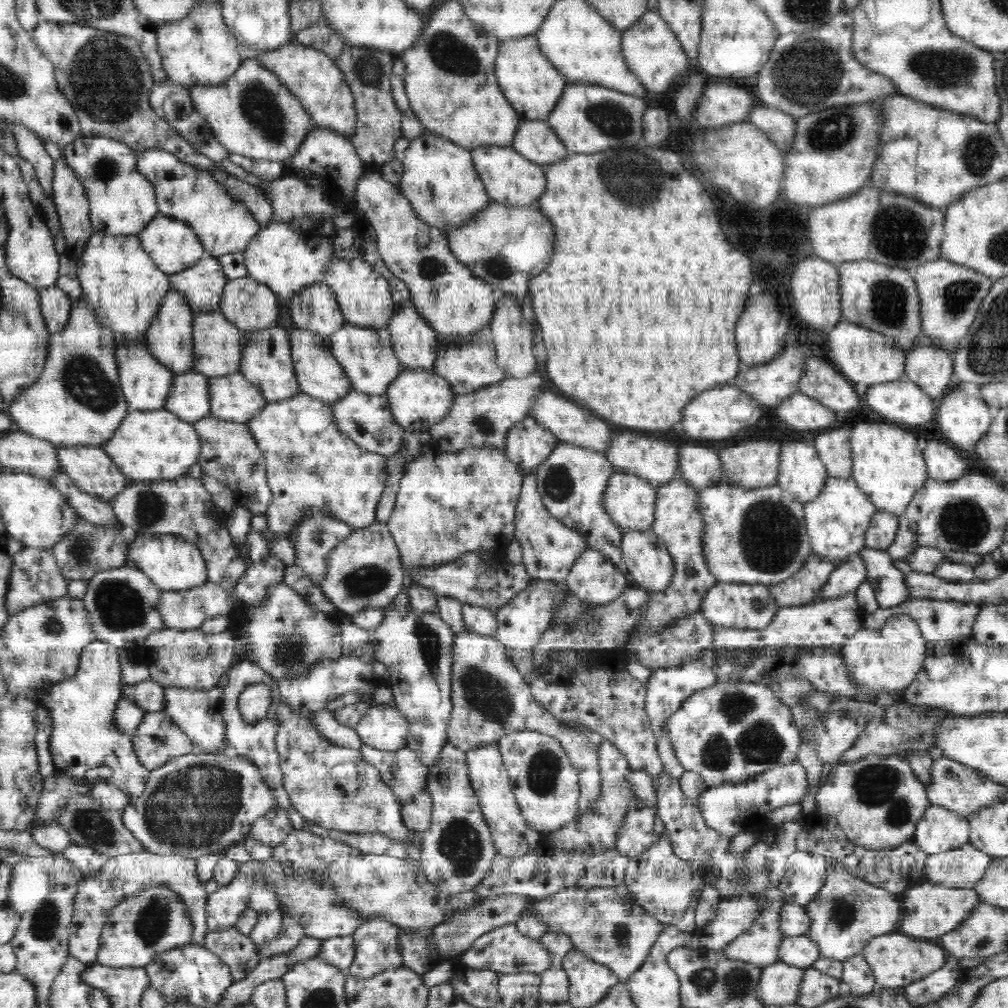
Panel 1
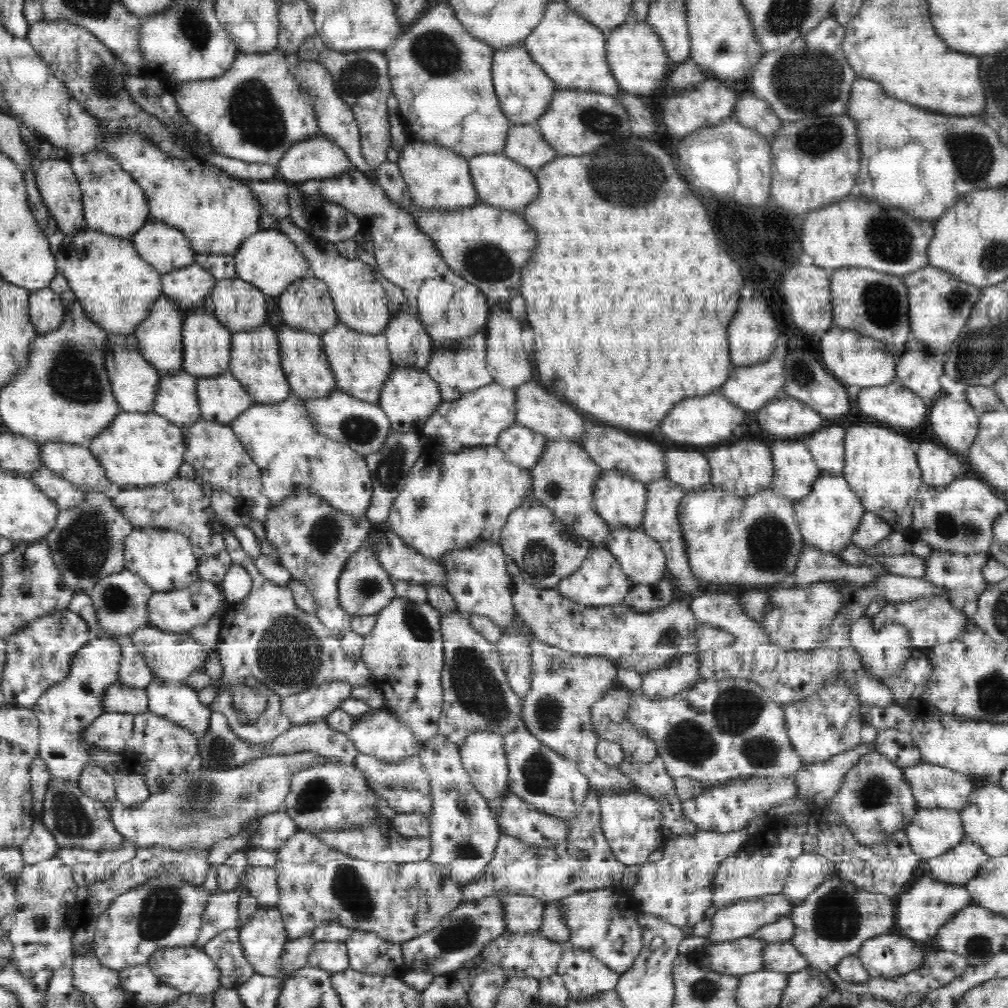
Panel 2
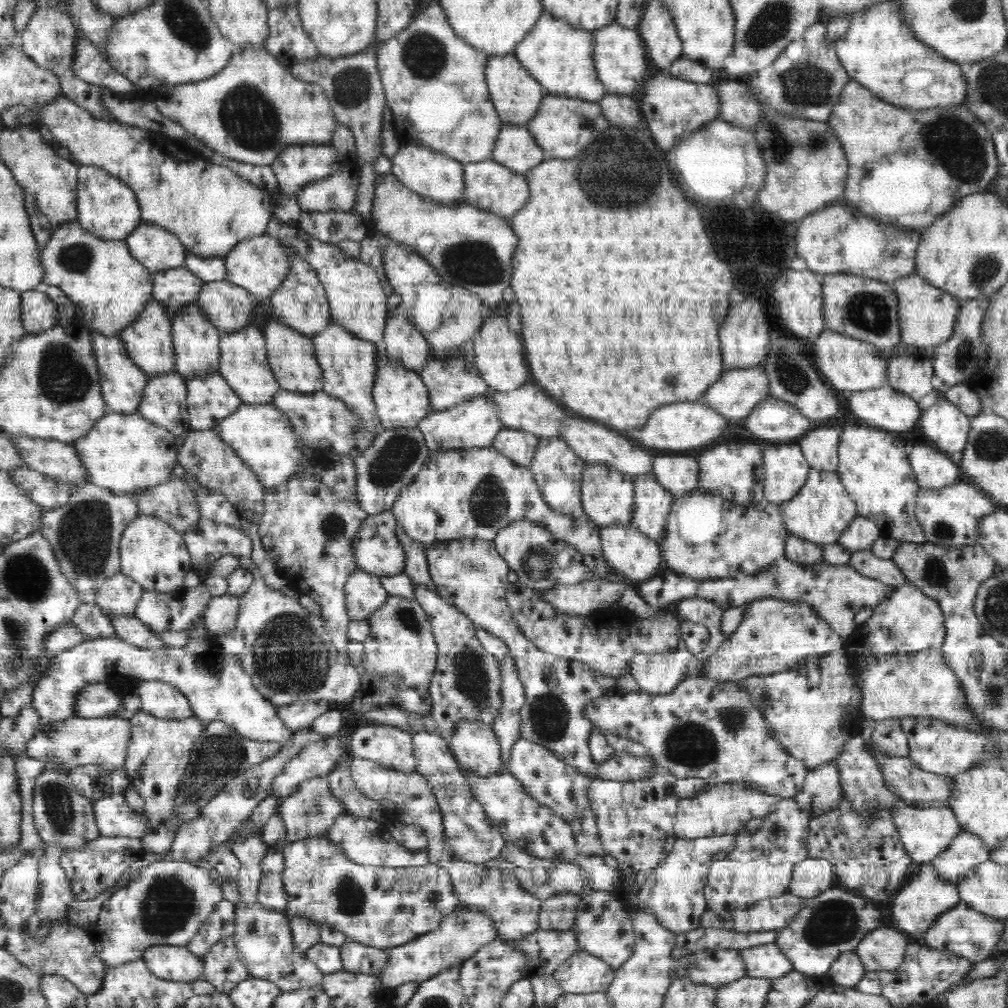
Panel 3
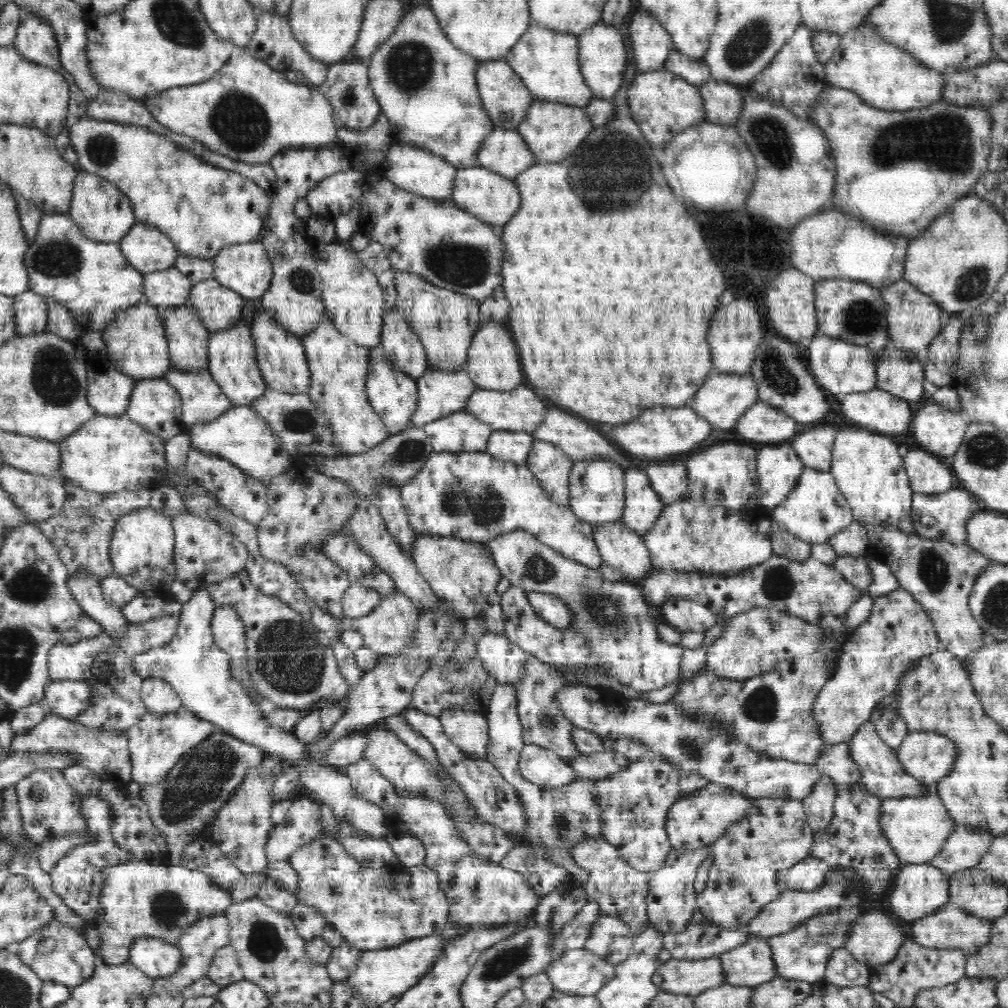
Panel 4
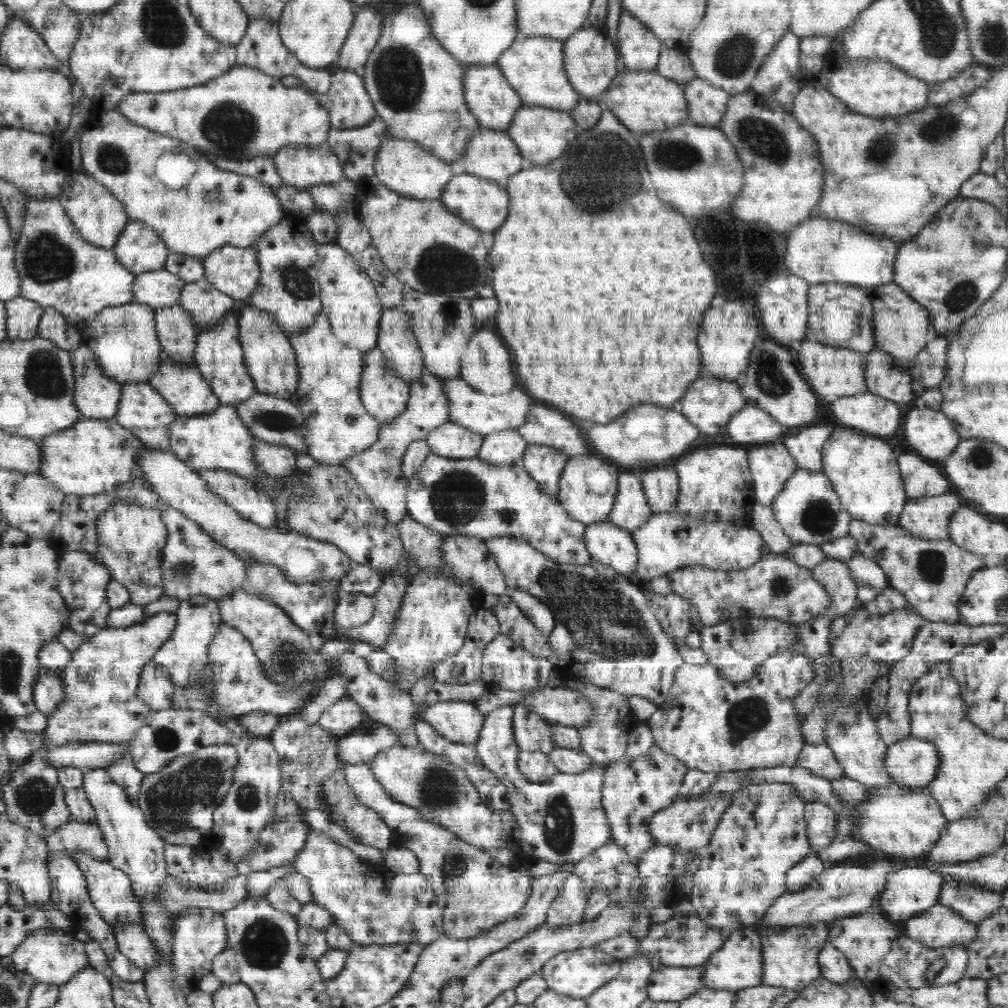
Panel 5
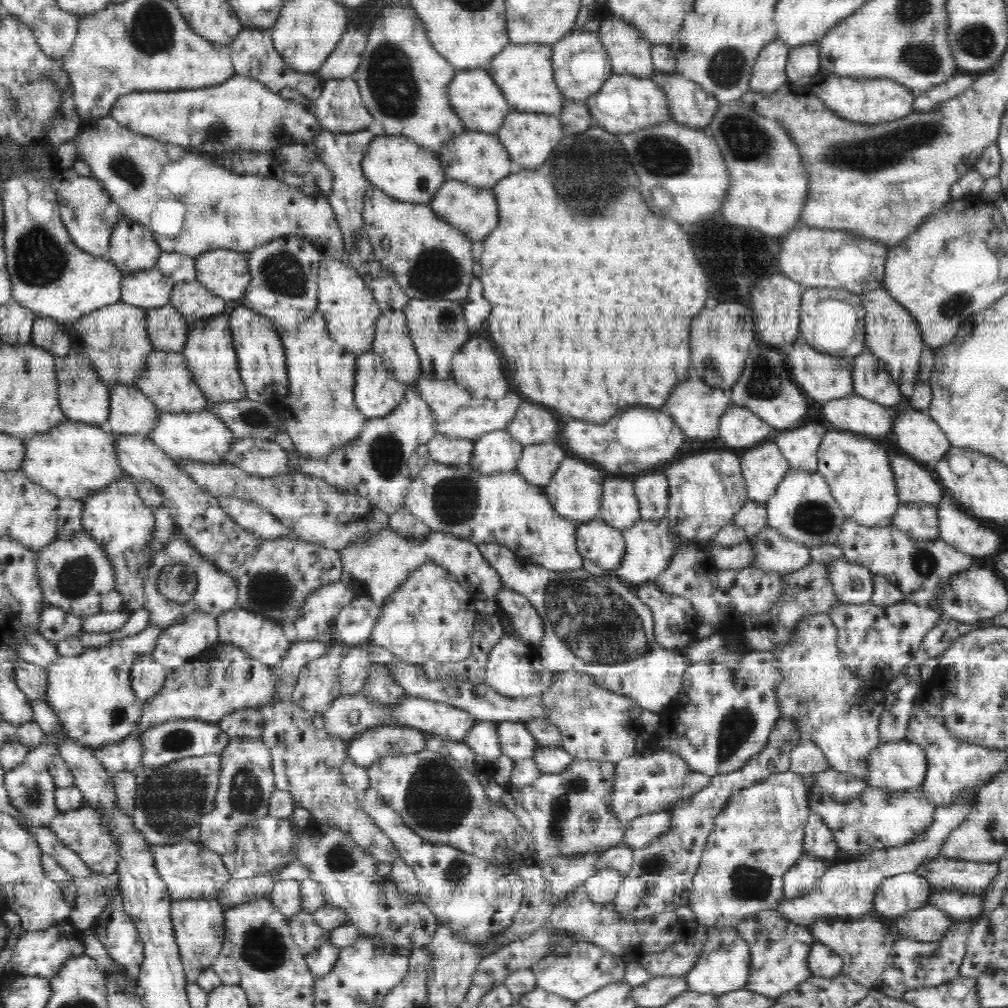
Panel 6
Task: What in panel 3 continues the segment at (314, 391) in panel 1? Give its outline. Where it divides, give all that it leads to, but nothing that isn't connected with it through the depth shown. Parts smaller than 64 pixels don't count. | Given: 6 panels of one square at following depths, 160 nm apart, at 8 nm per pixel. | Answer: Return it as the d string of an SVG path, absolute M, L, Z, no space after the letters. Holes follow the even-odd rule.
M268 322L262 331L266 339L268 364L280 388L297 393L322 391L323 374L315 357L312 336L300 334L288 324L278 322Z

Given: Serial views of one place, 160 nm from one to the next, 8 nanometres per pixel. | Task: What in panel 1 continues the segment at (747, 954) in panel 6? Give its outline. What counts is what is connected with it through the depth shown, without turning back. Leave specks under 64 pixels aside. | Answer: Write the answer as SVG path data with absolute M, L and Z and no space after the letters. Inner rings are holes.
M807 934L802 936L785 936L777 952L778 961L802 969L812 967L812 964L819 957L818 945L812 942Z

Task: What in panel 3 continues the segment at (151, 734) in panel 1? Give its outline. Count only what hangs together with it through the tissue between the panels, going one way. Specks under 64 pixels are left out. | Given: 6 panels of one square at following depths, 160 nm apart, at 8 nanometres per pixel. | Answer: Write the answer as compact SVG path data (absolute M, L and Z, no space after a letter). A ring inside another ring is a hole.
M136 712L130 718L131 739L127 746L125 772L144 800L143 813L148 819L147 831L141 836L146 853L165 853L175 839L173 815L174 798L188 766L191 750L196 739L204 732L205 723L198 717L182 720L160 719L144 712Z

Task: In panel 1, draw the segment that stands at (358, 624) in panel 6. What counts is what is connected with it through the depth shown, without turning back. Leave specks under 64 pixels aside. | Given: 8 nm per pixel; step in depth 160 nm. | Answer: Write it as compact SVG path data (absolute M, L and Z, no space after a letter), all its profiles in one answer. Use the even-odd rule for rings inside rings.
M374 521L366 528L355 529L355 532L348 536L345 542L336 546L336 549L330 556L326 571L328 571L326 572L327 576L323 579L320 589L334 604L336 611L346 616L352 616L370 608L385 609L401 594L400 592L402 592L404 587L405 574L403 573L398 546L390 533L387 523L378 521Z

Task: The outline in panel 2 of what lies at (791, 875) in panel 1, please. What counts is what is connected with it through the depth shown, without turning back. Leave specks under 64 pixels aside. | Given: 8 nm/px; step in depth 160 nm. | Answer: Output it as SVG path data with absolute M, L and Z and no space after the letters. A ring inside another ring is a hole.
M803 852L792 860L782 895L797 905L833 875L832 863L816 853Z

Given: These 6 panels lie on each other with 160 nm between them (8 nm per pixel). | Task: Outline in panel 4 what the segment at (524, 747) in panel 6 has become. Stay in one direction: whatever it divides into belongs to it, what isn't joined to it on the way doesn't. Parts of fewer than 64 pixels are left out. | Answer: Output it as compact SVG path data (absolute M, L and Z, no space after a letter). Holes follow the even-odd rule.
M533 655L532 660L528 660L524 665L522 679L515 686L523 741L525 744L536 744L552 750L564 760L573 760L574 757L582 755L573 742L571 735L573 724L562 714L559 705L555 703L555 694L562 687L580 686L580 682L567 682L564 677L565 668L542 662Z

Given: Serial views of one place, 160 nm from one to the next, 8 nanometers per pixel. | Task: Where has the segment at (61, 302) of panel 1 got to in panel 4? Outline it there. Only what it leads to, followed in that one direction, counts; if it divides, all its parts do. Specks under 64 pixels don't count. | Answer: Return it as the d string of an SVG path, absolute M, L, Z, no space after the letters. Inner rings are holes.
M30 290L18 294L13 309L17 335L36 335L46 330L48 307L44 296Z

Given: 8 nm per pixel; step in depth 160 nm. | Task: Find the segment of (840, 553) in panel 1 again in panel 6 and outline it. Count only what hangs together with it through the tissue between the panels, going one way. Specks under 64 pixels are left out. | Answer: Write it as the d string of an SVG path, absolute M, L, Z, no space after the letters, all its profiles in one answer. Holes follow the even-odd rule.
M790 469L776 487L775 493L765 502L767 524L788 540L810 548L835 544L847 516L832 496L830 487L821 474Z

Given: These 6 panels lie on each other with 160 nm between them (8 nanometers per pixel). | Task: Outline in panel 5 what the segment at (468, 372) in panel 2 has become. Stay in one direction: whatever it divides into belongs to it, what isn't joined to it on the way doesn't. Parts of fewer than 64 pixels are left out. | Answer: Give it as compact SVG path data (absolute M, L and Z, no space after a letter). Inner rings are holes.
M430 373L411 381L409 399L403 412L389 423L380 425L374 444L340 463L364 489L375 508L383 512L389 524L398 524L408 515L406 500L409 480L402 472L402 456L414 440L427 439L432 429L449 422L448 401L442 392L443 382L443 378Z

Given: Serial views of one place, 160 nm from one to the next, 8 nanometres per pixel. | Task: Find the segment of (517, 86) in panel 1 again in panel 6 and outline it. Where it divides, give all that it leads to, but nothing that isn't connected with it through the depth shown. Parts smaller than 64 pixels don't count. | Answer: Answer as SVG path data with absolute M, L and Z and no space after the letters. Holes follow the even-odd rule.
M484 68L464 70L455 74L447 88L447 95L451 109L456 112L466 131L495 133L504 118L512 112L502 91Z

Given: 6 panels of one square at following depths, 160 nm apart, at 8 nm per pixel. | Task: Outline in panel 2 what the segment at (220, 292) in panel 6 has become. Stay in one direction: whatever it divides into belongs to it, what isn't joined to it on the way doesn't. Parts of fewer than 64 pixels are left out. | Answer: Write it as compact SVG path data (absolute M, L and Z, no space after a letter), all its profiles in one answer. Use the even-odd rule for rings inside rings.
M260 229L252 236L248 237L242 246L235 252L234 266L236 277L253 284L259 288L266 296L267 318L264 326L270 326L276 332L279 332L285 322L280 316L278 306L278 296L282 294L294 282L310 274L311 270L307 260L296 248L296 245L279 229Z

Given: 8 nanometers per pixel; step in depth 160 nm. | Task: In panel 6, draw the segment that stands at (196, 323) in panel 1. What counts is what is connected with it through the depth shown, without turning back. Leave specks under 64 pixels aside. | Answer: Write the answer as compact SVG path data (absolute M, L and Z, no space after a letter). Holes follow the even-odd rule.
M170 304L146 309L146 324L153 350L181 352L187 343L190 324Z

